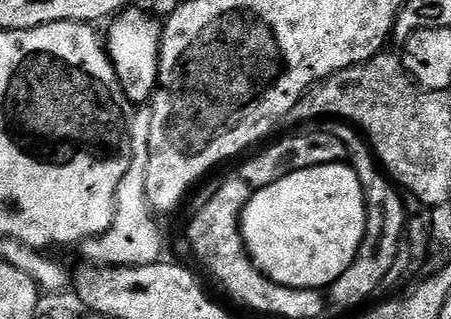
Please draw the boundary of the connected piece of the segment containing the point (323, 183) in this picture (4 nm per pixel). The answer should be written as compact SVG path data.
M349 163L299 166L272 186L257 189L242 215L242 241L259 270L289 288L329 289L352 266L366 236L366 199Z

